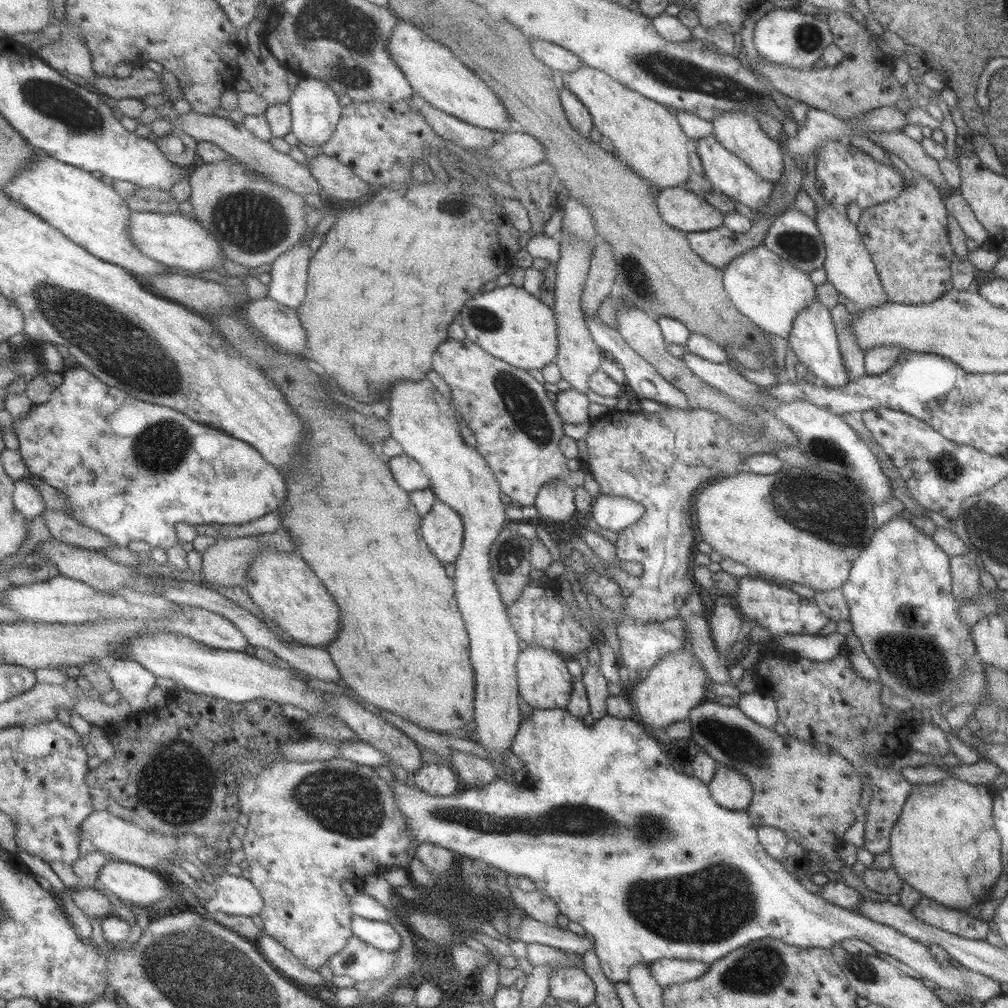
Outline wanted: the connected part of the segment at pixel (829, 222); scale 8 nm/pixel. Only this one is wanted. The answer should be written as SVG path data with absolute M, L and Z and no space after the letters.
M828 202L817 208L815 221L827 252L823 267L827 272L827 280L836 287L836 290L849 298L859 310L879 307L890 301L889 296L884 292L873 258L862 240L857 224L847 216L842 216L834 205Z

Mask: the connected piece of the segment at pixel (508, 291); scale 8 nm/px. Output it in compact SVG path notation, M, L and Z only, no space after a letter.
M510 284L505 287L497 287L493 291L478 293L474 298L469 299L459 320L466 327L470 339L510 364L515 364L524 370L534 370L534 368L540 370L552 362L558 363L561 342L557 312L552 310L548 304L544 304L540 296L537 297L528 292L524 287Z

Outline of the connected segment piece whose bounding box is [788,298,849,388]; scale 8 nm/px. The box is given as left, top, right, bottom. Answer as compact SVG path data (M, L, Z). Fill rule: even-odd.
M817 298L807 307L802 308L797 317L794 317L788 340L798 360L817 377L820 377L824 385L840 388L849 383L835 320L832 318L831 310L827 309Z

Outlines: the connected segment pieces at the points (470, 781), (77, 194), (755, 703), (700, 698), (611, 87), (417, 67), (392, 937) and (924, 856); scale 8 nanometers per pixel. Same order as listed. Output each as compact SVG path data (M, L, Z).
M464 751L454 753L452 759L465 787L485 787L499 778L497 766L490 759Z
M38 151L37 157L27 167L22 167L15 176L16 180L6 188L5 192L10 197L23 202L32 212L56 225L66 236L96 256L119 264L140 278L168 274L170 266L142 252L132 240L131 218L135 212L113 185L102 182L88 169Z
M755 690L754 692L744 693L736 705L754 722L774 729L776 720L779 718L779 712L773 698Z
M682 649L667 653L661 659L649 670L644 680L635 679L632 693L632 702L640 717L639 722L650 724L653 728L666 728L676 721L688 719L690 710L711 697L705 683L708 674L695 654Z
M584 65L573 73L563 73L565 86L576 93L592 111L594 126L610 138L617 154L631 170L646 178L660 190L672 186L684 187L692 174L688 153L690 138L682 130L675 112L635 89L620 84L615 77L599 68Z
M400 18L395 35L388 44L388 51L407 73L415 92L434 106L482 128L506 132L512 128L511 114L499 93L479 73L456 56L452 49L432 39L423 28Z
M355 916L353 920L355 935L366 940L369 944L375 945L380 950L390 952L402 948L404 940L402 940L400 932L396 930L396 926L392 926L389 922L372 920L364 916Z
M953 776L947 779L940 779L931 783L916 783L912 787L911 795L906 799L902 812L892 827L890 835L889 853L892 855L894 871L903 882L908 884L912 889L920 892L923 897L930 898L946 908L952 910L967 910L972 904L979 904L989 900L989 894L996 886L996 882L1004 868L1001 858L1001 840L998 831L994 828L993 819L993 793L991 786L987 785L973 785L962 780L958 780Z

